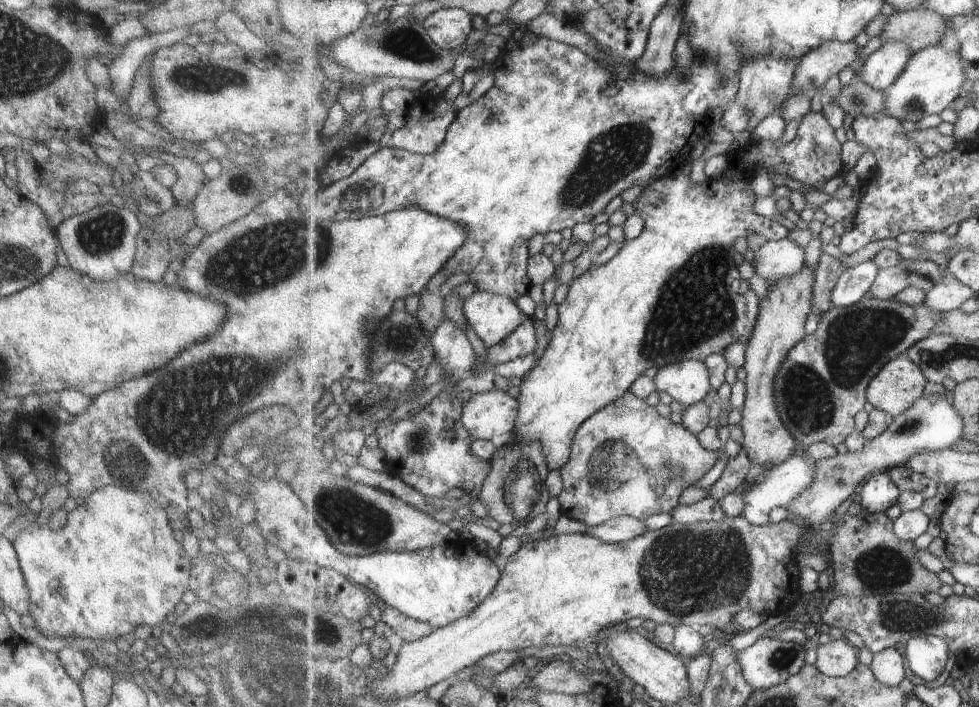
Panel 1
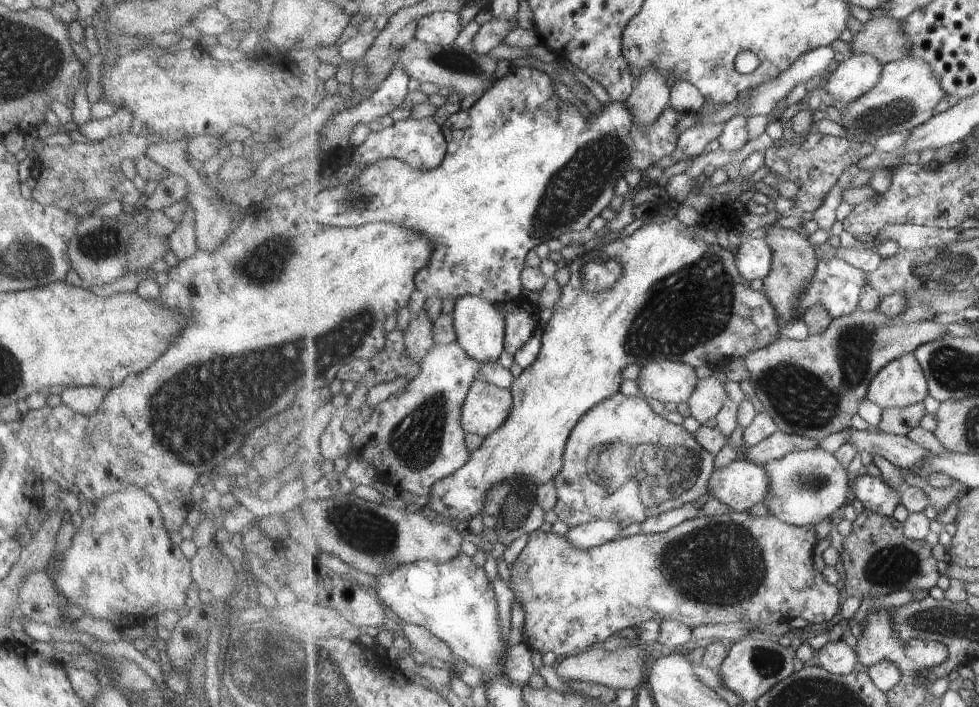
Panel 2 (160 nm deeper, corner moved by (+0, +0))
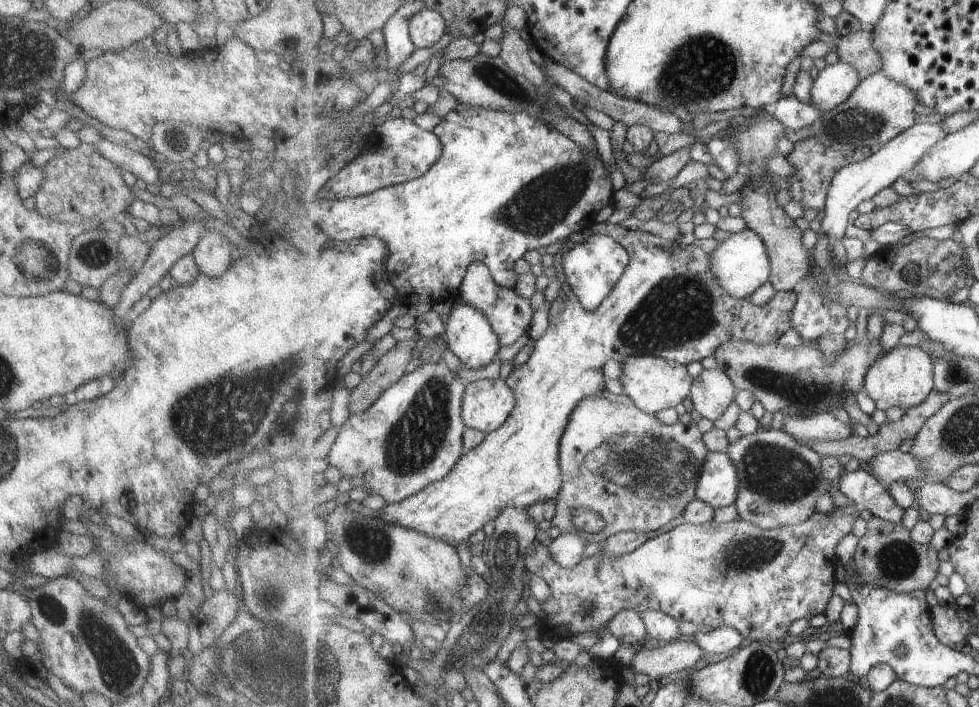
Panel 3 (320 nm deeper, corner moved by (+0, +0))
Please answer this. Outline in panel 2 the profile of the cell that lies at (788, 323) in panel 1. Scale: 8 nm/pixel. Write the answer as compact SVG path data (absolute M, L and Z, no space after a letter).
M775 222L764 226L766 235L763 239L774 250L771 272L763 279L765 294L774 302L780 323L793 323L801 318L798 308L800 300L806 295L809 285L815 276L818 267L818 254L809 238L805 237L802 230L788 229Z

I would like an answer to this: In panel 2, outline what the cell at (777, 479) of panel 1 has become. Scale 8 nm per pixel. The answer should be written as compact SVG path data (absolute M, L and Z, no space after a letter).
M740 456L724 467L716 468L710 478L709 496L718 498L721 502L730 506L733 511L743 511L751 508L753 504L764 502L768 499L768 488L770 478L765 468L755 464L753 461Z

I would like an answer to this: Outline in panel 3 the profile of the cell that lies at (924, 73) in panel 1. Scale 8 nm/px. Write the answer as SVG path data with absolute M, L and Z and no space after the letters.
M877 71L861 80L854 93L844 103L830 111L825 111L823 116L809 127L809 130L811 137L816 137L817 142L832 149L857 150L871 148L873 144L882 146L915 125L915 106L917 103L919 103L918 96L909 86L887 76L883 71Z

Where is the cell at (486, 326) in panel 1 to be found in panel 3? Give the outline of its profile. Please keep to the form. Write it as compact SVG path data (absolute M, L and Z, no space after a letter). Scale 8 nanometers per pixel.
M453 302L446 324L445 338L448 348L465 365L465 368L475 370L491 364L502 345L494 326L480 310L477 310L474 306L464 305L459 302Z

